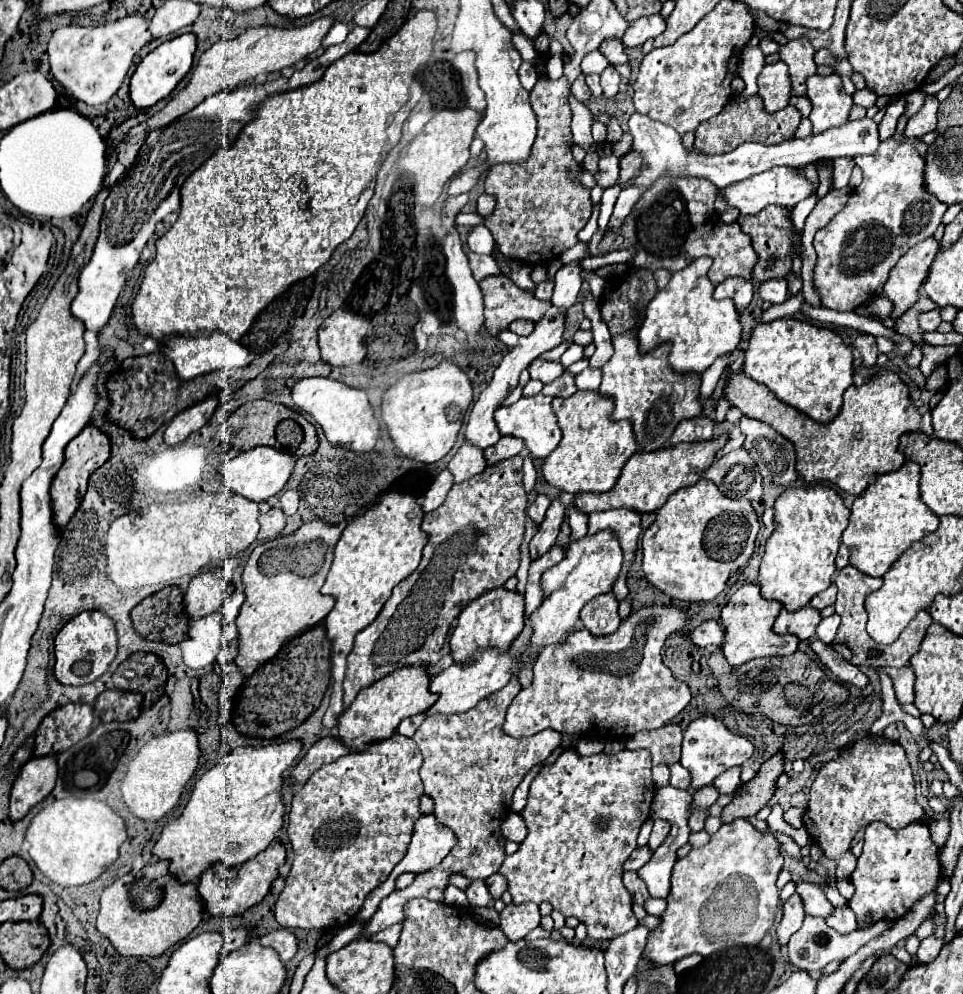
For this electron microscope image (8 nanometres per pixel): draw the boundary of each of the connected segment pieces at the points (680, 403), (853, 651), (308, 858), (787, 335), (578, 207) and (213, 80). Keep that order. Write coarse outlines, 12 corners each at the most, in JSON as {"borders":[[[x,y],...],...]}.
{"borders":[[[637,330],[613,338],[599,392],[633,422],[641,452],[703,412],[701,376],[641,354]],[[837,572],[835,652],[855,666],[909,666],[933,618],[917,612],[887,646],[865,630],[865,598],[883,578]],[[395,732],[293,796],[283,928],[335,930],[407,852],[423,756]],[[781,318],[753,328],[743,374],[817,422],[853,384],[839,334]],[[539,76],[527,164],[491,166],[499,252],[545,264],[579,244],[591,188],[569,146],[567,76]],[[331,16],[263,24],[213,44],[185,90],[117,146],[127,168],[151,130],[203,98],[293,66],[321,48]]]}

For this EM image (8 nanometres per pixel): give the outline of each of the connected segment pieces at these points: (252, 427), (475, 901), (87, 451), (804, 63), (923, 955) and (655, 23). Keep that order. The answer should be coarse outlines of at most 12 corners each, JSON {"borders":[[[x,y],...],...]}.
{"borders":[[[267,400],[235,410],[235,448],[275,446],[275,426],[301,424],[309,454],[315,428],[299,412]],[[471,880],[465,894],[473,908],[493,900],[485,880]],[[87,424],[65,448],[51,498],[65,528],[111,438]],[[807,36],[779,50],[789,66],[795,96],[805,94],[807,76],[817,72]],[[921,940],[915,958],[927,964],[939,956],[943,940]],[[661,14],[639,18],[623,36],[625,46],[643,46],[665,32]]]}

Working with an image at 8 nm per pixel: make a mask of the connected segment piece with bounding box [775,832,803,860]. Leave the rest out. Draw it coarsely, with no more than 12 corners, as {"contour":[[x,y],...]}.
{"contour":[[775,832],[779,844],[793,860],[803,858],[791,836]]}

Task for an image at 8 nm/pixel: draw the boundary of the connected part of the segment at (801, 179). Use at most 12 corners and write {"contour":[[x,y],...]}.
{"contour":[[779,166],[717,192],[741,214],[793,208],[813,186]]}

